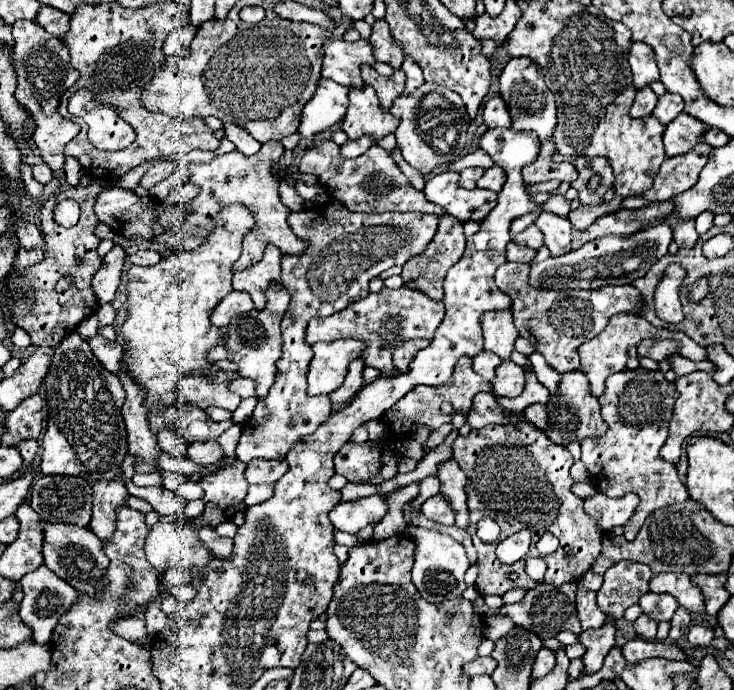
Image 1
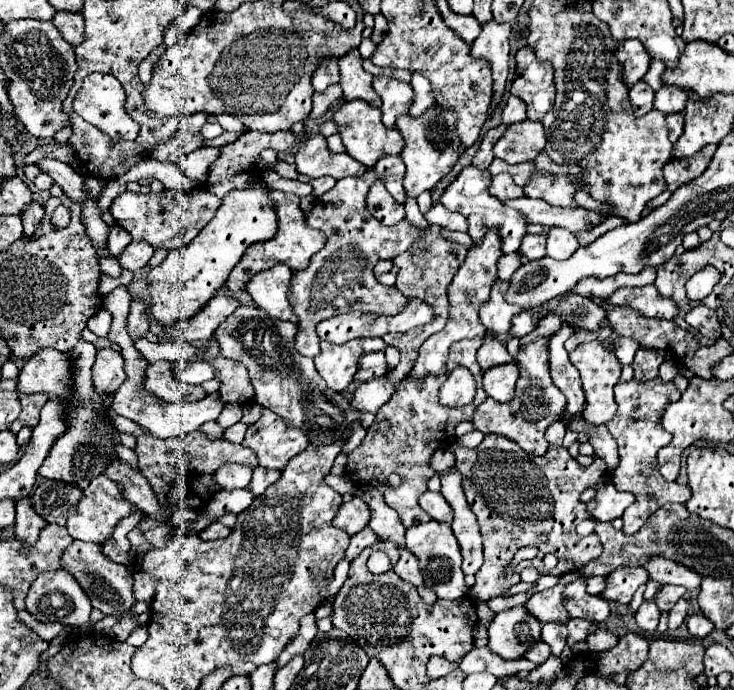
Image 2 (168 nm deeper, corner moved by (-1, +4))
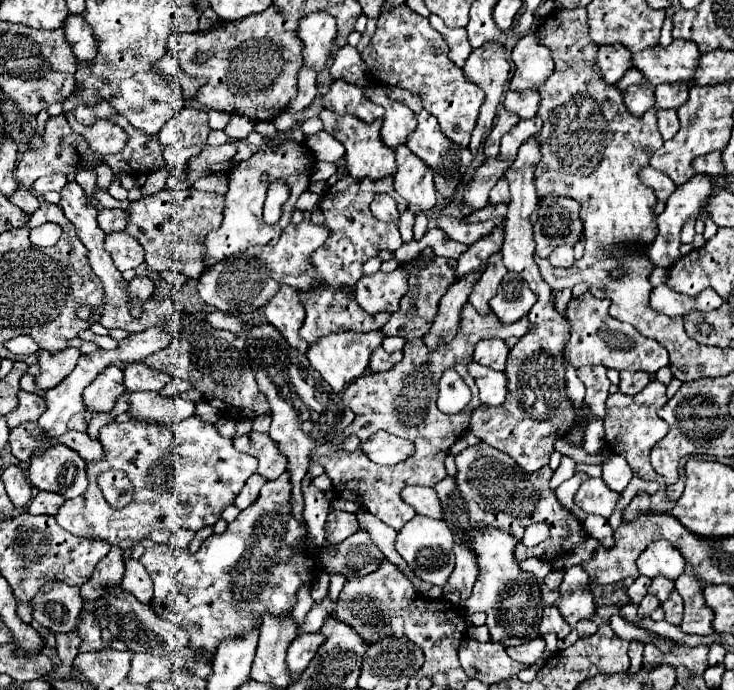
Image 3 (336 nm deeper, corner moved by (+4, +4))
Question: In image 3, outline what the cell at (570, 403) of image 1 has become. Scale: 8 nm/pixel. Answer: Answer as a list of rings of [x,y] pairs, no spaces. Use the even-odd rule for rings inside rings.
[[[609,452],[607,454],[607,462],[601,464],[603,468],[603,480],[605,484],[615,490],[615,492],[623,492],[629,484],[629,480],[633,478],[633,472],[629,468],[629,464],[625,462],[625,458]]]

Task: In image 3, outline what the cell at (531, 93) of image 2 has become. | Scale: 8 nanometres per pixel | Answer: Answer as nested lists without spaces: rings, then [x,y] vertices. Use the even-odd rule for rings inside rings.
[[[527,32],[513,48],[515,74],[511,78],[511,90],[539,90],[539,86],[551,76],[553,60],[547,46],[537,42],[535,32]]]

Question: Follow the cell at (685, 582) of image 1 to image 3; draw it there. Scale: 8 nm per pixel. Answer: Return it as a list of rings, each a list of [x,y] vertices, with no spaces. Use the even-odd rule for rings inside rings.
[[[665,540],[651,542],[645,552],[637,560],[637,568],[641,576],[655,578],[655,576],[667,576],[671,580],[677,580],[679,574],[685,572],[685,560],[681,552]]]

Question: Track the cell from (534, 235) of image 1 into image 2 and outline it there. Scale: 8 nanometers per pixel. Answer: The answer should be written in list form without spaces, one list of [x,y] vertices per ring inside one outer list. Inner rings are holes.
[[[468,166],[442,192],[440,202],[450,212],[458,212],[458,214],[462,214],[468,220],[468,234],[472,236],[474,242],[478,242],[488,228],[496,226],[496,228],[500,228],[500,234],[502,234],[502,250],[506,254],[516,252],[518,246],[522,244],[522,238],[524,238],[526,228],[528,228],[528,222],[514,208],[506,208],[504,202],[498,202],[498,198],[490,196],[488,194],[488,186],[490,186],[490,172],[488,170],[478,170],[474,166]]]

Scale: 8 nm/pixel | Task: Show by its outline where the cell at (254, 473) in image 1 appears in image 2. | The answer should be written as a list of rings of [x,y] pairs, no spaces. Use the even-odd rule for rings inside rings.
[[[258,466],[254,470],[254,476],[252,476],[252,482],[248,486],[248,490],[254,494],[254,496],[260,496],[270,484],[274,484],[276,480],[280,478],[280,470],[266,470],[262,466]]]

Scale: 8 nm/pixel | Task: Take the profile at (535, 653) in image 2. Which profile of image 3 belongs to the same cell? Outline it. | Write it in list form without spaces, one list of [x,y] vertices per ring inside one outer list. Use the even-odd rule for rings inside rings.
[[[535,638],[527,644],[521,644],[521,646],[513,646],[513,648],[505,648],[507,654],[515,660],[515,662],[521,662],[521,664],[527,664],[527,666],[533,666],[535,662],[541,660],[543,652],[545,652],[545,642],[543,638]]]

